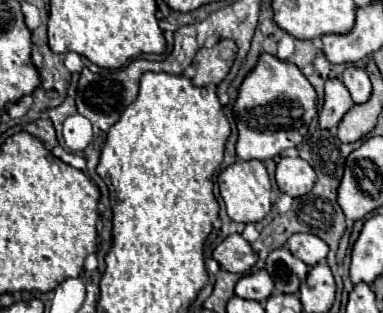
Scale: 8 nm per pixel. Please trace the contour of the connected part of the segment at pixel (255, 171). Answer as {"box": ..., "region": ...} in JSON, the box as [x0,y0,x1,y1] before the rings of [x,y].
{"box":[217,160,271,224],"region":[[[261,160],[233,162],[225,170],[221,170],[221,174],[217,176],[217,184],[219,184],[221,198],[227,206],[227,214],[235,222],[243,222],[243,224],[259,222],[271,210],[271,182],[269,182],[269,174]]]}

